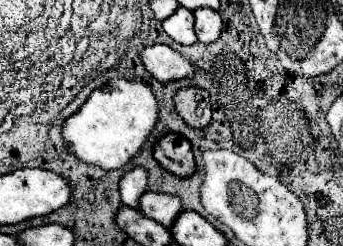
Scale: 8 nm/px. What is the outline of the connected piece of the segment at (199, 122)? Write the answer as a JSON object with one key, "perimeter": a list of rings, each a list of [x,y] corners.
{"perimeter":[[[199,87],[181,89],[175,95],[175,109],[189,127],[203,129],[205,125],[211,123],[211,103],[209,93],[205,89]]]}

